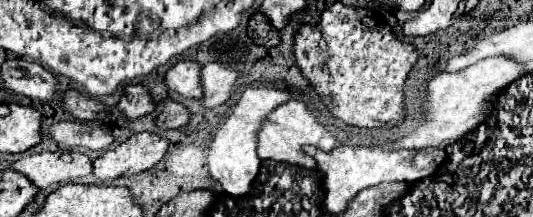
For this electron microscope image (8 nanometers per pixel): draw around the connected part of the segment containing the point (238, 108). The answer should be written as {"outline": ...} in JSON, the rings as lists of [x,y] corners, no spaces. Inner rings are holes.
{"outline":[[[246,88],[240,96],[240,102],[234,106],[232,114],[224,120],[222,128],[216,132],[216,138],[210,146],[208,168],[216,182],[220,182],[222,190],[232,196],[244,196],[250,192],[254,178],[260,172],[260,158],[258,158],[258,130],[268,118],[268,114],[278,108],[280,104],[292,100],[288,92],[280,92],[274,88]]]}

